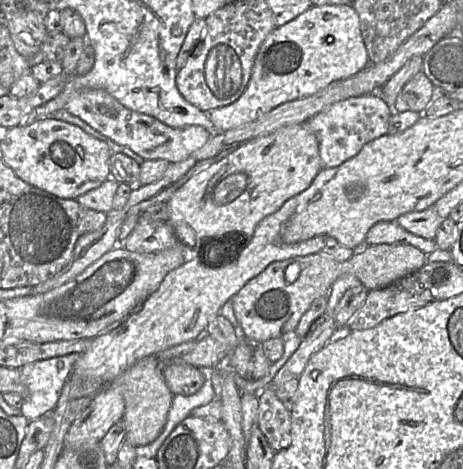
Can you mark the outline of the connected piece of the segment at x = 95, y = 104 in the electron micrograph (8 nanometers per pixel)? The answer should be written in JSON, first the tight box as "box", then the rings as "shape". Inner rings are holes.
{"box":[64,89,212,163],"shape":[[[101,89],[78,92],[71,97],[64,109],[113,142],[131,149],[144,160],[167,160],[170,163],[183,161],[200,149],[212,136],[212,132],[199,125],[170,127],[152,116],[124,107]]]}

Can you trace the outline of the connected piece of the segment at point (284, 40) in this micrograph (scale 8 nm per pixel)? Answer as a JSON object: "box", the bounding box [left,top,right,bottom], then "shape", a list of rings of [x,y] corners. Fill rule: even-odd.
{"box":[208,4,369,132],"shape":[[[352,4],[313,5],[266,37],[243,94],[230,105],[212,109],[208,117],[214,132],[225,132],[250,123],[286,102],[313,95],[333,81],[355,75],[369,64],[359,16]]]}

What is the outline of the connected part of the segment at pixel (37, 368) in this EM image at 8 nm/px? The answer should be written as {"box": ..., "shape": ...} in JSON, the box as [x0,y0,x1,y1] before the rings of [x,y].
{"box":[19,353,79,421],"shape":[[[71,353],[57,356],[19,368],[21,379],[28,390],[20,415],[31,421],[54,410],[63,385],[79,355]]]}

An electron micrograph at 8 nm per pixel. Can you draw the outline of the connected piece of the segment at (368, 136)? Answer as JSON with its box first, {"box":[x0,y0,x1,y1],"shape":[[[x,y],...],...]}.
{"box":[305,94,393,168],"shape":[[[366,94],[334,103],[305,122],[315,133],[323,168],[333,168],[357,155],[365,144],[388,134],[393,109],[378,94]]]}

